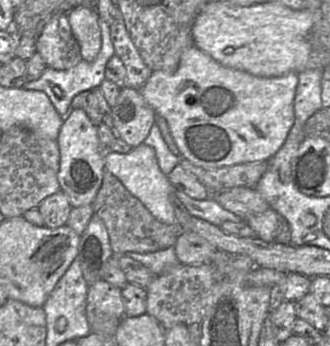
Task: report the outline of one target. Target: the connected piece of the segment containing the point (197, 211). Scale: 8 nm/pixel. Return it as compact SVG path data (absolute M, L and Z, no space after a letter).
M177 191L175 193L177 198L186 207L189 214L208 221L216 226L221 226L224 222L238 222L241 218L225 209L223 209L212 198L205 200L196 200L189 197L184 192Z

